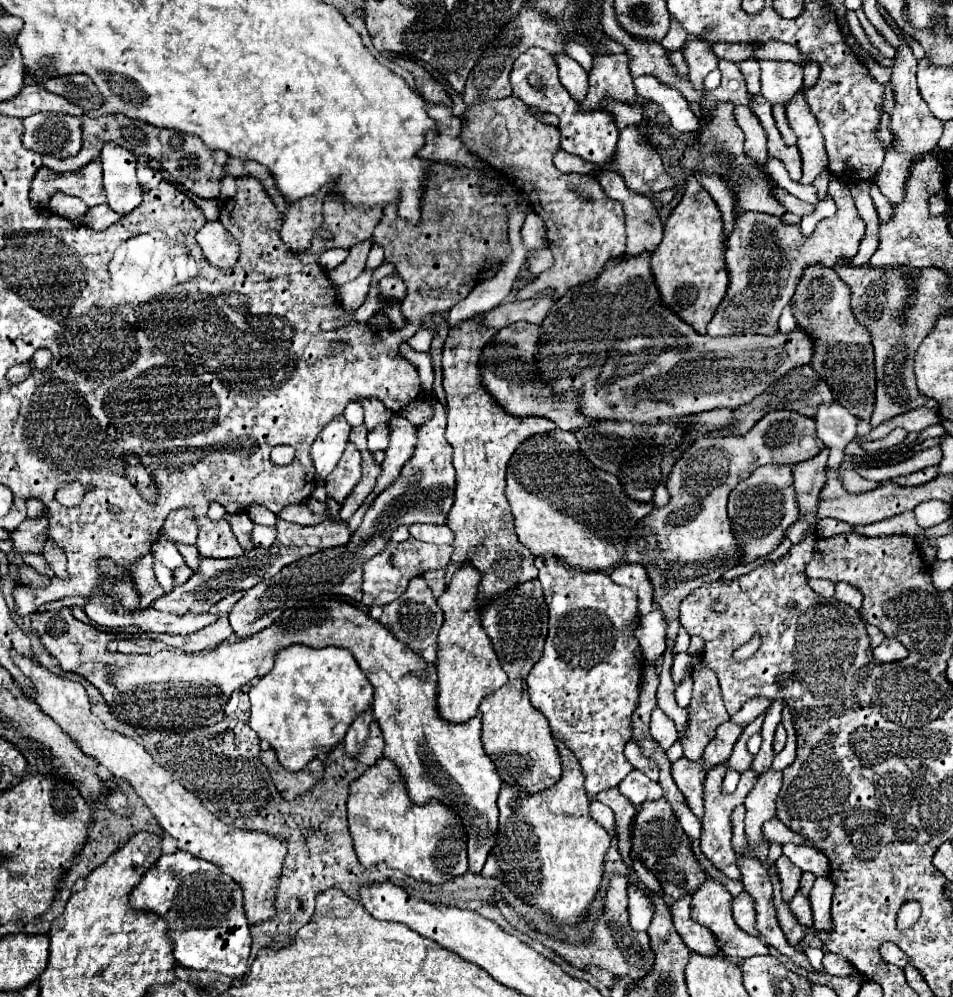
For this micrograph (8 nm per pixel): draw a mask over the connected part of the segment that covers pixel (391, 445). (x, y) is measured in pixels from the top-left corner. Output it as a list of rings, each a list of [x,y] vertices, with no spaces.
[[[394,414],[392,420],[388,422],[390,426],[390,442],[388,442],[388,448],[384,450],[384,462],[380,464],[382,472],[376,480],[376,486],[374,490],[368,494],[368,498],[364,500],[364,504],[358,508],[358,512],[354,512],[354,516],[348,520],[348,530],[354,534],[354,530],[360,526],[362,518],[364,518],[364,512],[370,508],[370,504],[374,502],[374,498],[386,488],[390,486],[396,476],[400,476],[400,470],[402,466],[410,460],[412,452],[414,452],[414,444],[416,444],[416,432],[418,428],[414,424],[408,424],[408,420],[404,420],[402,416]]]

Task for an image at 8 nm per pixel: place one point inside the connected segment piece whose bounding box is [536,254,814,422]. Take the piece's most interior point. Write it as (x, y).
(635, 360)

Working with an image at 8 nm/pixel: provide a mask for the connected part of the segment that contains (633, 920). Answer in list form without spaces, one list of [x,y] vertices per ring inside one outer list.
[[[630,886],[628,898],[630,898],[628,912],[630,912],[630,926],[632,926],[632,930],[646,932],[648,926],[650,926],[652,914],[654,914],[654,908],[650,904],[648,894],[644,890],[636,888],[636,886]]]

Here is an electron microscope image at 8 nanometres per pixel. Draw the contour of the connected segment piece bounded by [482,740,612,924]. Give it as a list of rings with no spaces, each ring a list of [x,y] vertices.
[[[556,740],[556,744],[562,756],[560,782],[534,794],[526,794],[518,786],[502,786],[498,796],[498,838],[482,876],[502,880],[528,904],[550,912],[558,924],[576,924],[598,892],[604,854],[612,838],[588,812],[592,798],[584,788],[580,762],[562,740]]]

